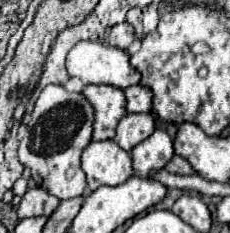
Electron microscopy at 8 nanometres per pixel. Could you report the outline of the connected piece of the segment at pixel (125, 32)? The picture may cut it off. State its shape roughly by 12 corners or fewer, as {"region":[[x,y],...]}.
{"region":[[126,21],[114,25],[106,39],[108,45],[130,47],[134,27]]}

